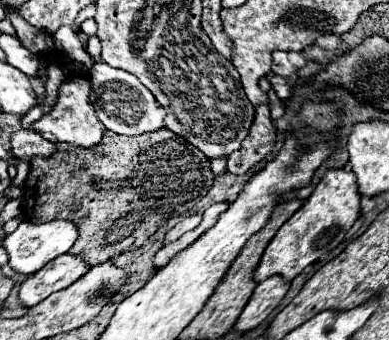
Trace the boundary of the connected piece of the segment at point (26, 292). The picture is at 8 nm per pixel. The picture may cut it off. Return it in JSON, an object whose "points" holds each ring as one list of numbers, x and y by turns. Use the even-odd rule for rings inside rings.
{"points":[[62,254,48,262,42,270,32,274,22,286,20,286,20,304,22,306,36,306,50,294,68,288,72,282,82,278,90,270,88,262,84,262,80,256]]}

